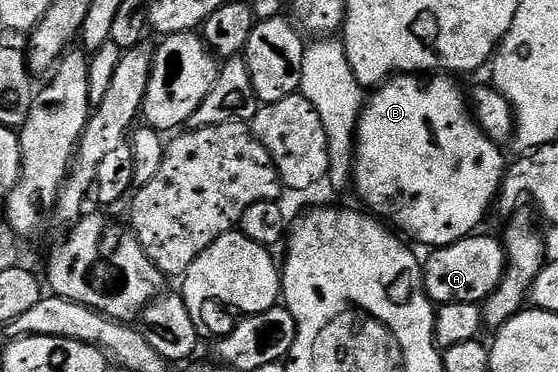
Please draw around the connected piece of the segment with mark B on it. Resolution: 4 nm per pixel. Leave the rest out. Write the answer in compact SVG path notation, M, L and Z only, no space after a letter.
M398 74L385 81L366 99L361 117L355 129L355 155L353 157L353 179L351 181L352 191L357 191L357 196L366 204L374 217L380 218L386 225L392 226L398 233L404 234L410 241L418 240L421 244L429 244L430 249L442 248L448 244L454 244L464 238L464 236L474 235L477 228L485 220L489 208L494 207L499 193L503 188L503 181L507 171L507 159L502 149L478 126L473 119L470 101L461 93L461 88L456 84L456 79L445 74L437 74L432 78L422 78L417 74Z

